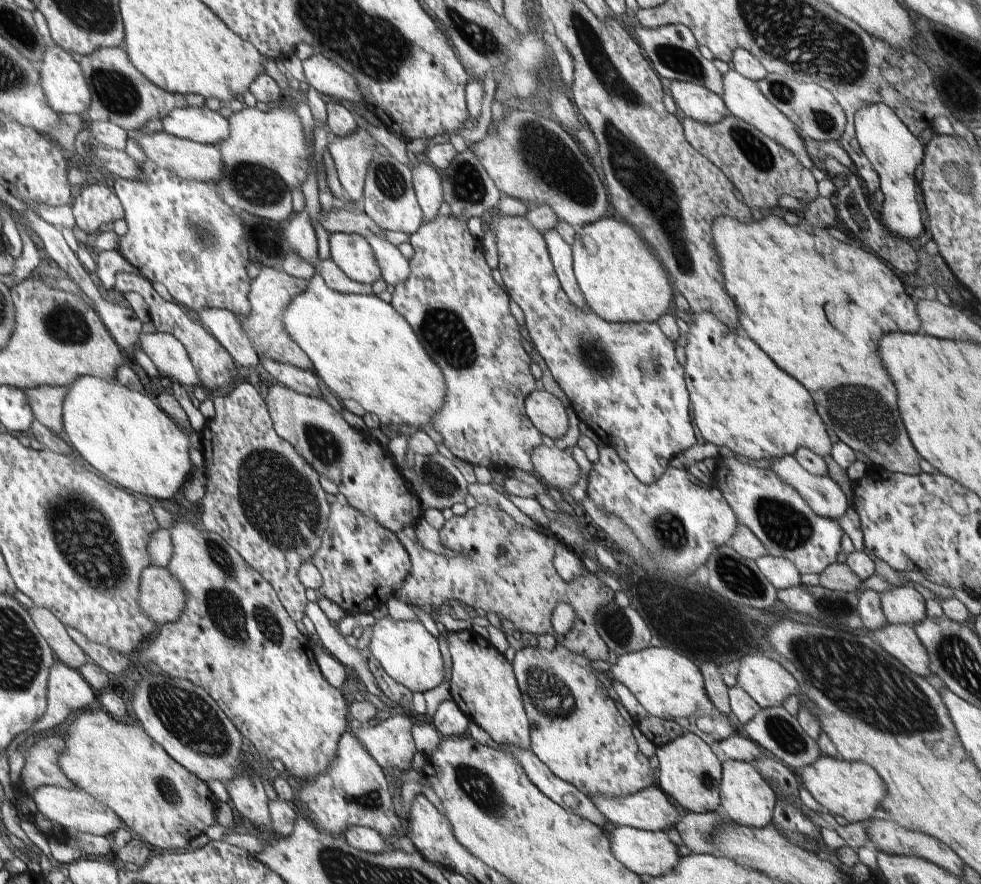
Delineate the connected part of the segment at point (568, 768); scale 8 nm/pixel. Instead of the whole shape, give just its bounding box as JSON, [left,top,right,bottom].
[514,645,658,799]

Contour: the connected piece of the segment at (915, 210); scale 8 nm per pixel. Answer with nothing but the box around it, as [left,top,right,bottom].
[855,103,924,239]

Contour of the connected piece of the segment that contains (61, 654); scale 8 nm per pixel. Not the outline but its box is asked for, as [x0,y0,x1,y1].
[26,606,89,670]

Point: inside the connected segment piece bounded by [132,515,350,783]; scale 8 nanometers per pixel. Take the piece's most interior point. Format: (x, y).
(235, 639)

